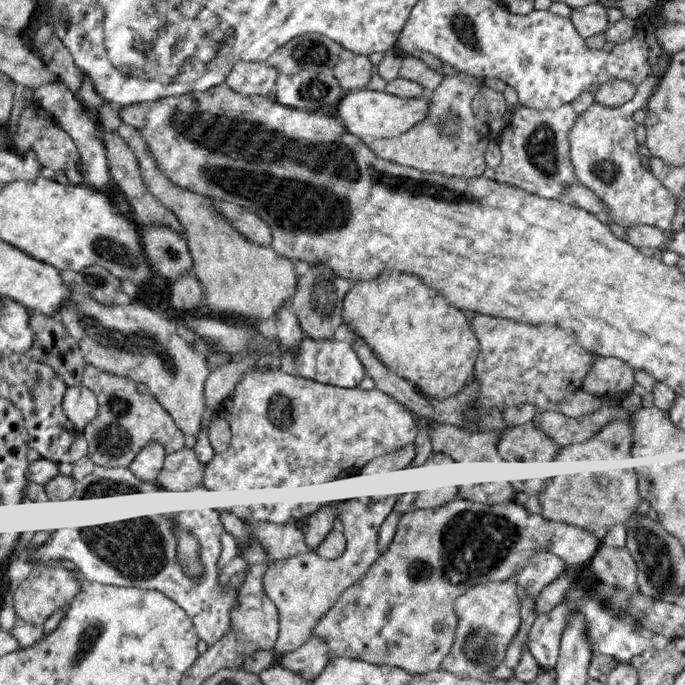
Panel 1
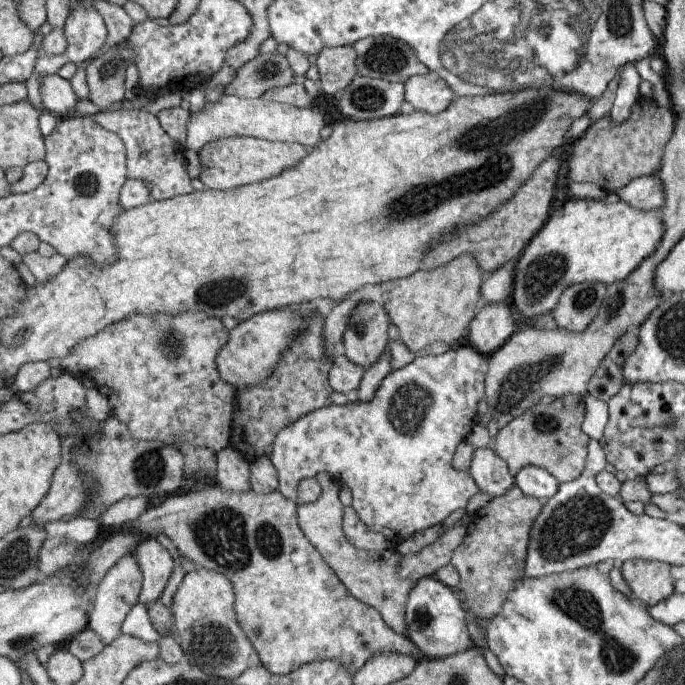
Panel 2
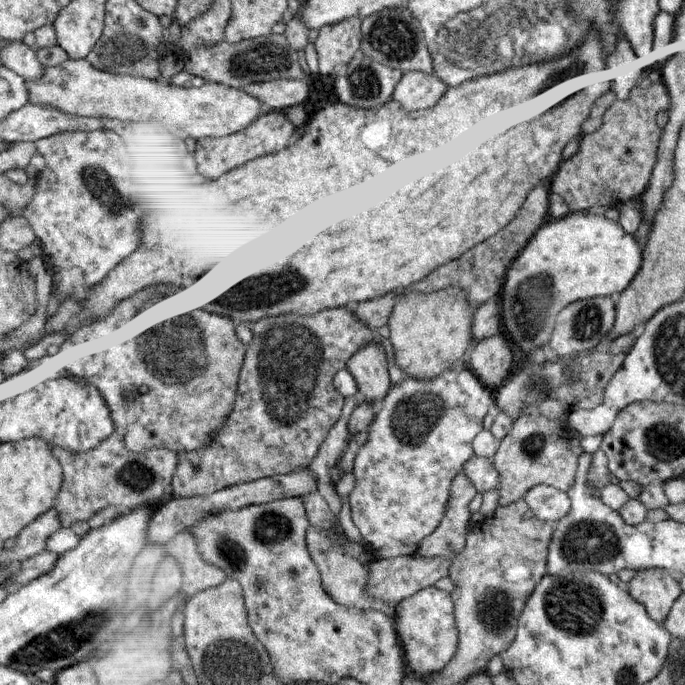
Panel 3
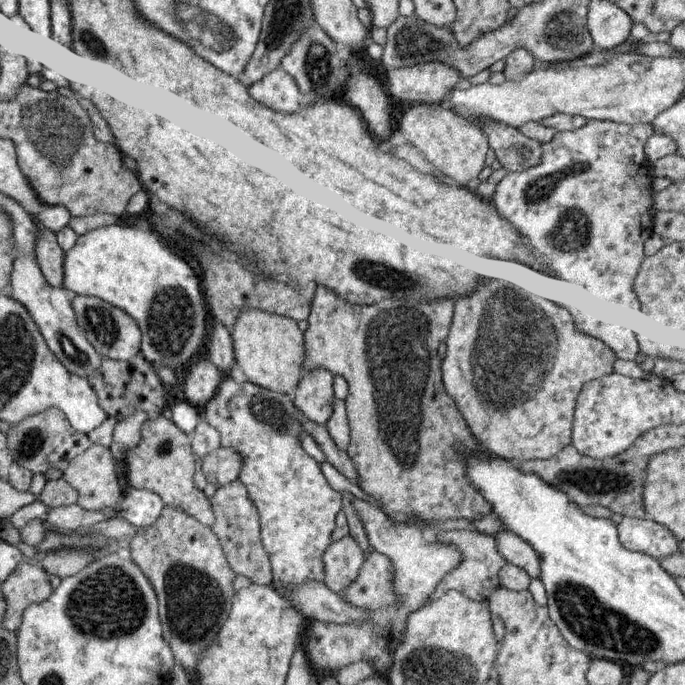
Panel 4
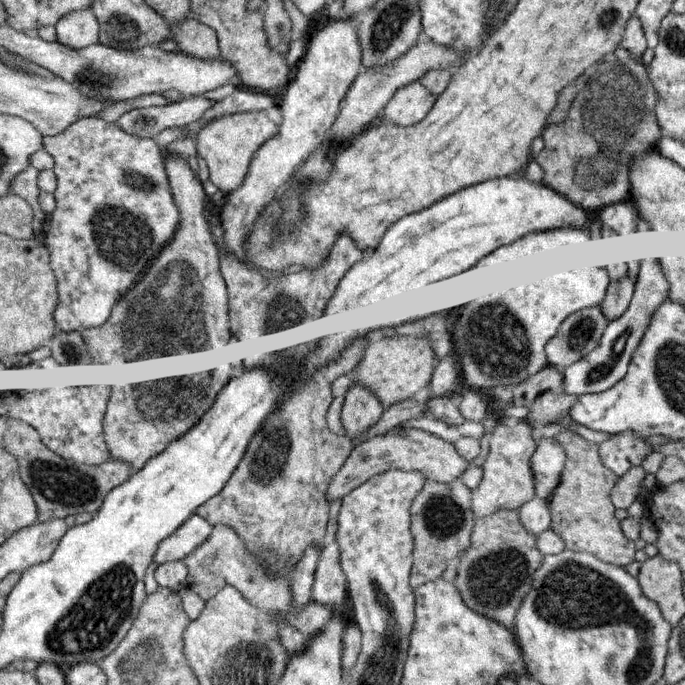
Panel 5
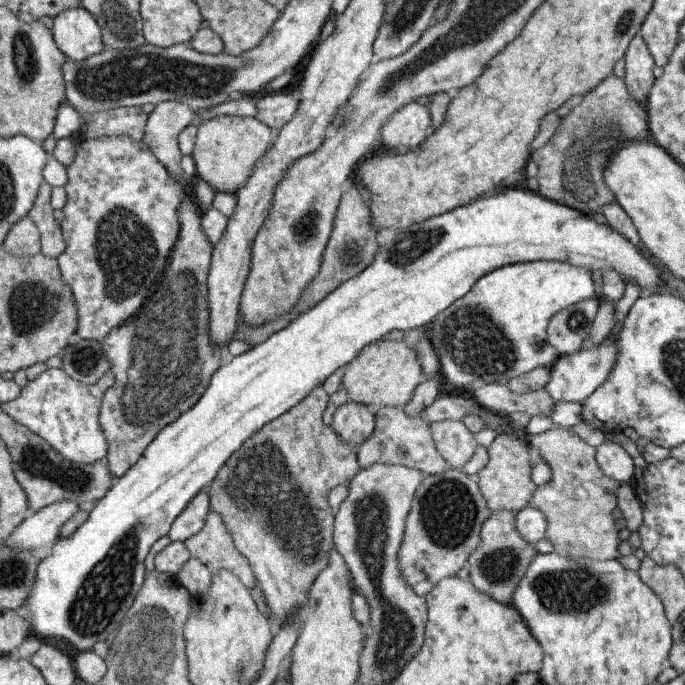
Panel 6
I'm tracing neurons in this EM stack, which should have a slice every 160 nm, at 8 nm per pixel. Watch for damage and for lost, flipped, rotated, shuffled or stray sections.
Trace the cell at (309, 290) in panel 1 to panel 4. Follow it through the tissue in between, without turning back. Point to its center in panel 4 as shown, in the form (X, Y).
(313, 397)

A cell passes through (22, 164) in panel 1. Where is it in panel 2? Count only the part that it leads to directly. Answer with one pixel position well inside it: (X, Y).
(646, 193)

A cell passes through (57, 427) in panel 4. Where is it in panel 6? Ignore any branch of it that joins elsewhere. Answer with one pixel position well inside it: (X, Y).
(611, 459)

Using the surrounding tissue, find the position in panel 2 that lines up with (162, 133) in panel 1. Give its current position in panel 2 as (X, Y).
(521, 143)

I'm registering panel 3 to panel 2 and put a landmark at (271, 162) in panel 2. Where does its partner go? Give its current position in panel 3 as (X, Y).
(266, 152)

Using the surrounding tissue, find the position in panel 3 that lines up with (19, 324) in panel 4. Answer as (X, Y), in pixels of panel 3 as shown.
(667, 329)

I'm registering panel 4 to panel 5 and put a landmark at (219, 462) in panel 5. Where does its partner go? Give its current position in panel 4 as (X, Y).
(462, 464)

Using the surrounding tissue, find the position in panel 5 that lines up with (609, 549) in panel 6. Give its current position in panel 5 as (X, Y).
(611, 557)

